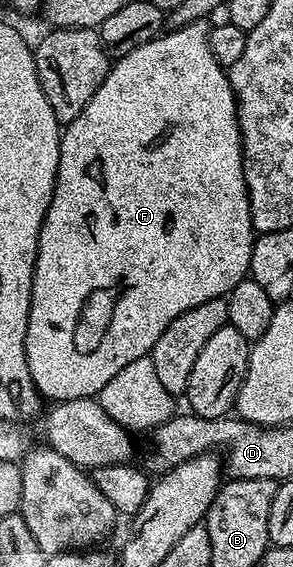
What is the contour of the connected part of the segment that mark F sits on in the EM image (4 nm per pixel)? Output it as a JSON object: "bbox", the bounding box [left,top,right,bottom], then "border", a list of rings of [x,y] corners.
{"bbox":[25,20,257,403],"border":[[[206,20],[191,21],[188,25],[180,25],[170,31],[154,37],[149,43],[141,43],[137,51],[129,51],[129,55],[118,58],[108,68],[107,77],[101,87],[97,87],[93,99],[85,103],[77,119],[66,122],[59,138],[57,179],[37,243],[31,306],[25,331],[31,378],[40,398],[47,400],[48,397],[51,403],[98,398],[105,383],[109,383],[109,379],[113,379],[121,367],[129,367],[133,359],[150,354],[153,343],[161,339],[161,331],[165,331],[165,327],[169,327],[177,315],[198,307],[200,303],[209,303],[209,299],[226,298],[231,289],[237,287],[237,283],[244,281],[251,268],[251,248],[257,234],[251,228],[251,204],[243,170],[239,107],[228,70],[213,55]]]}

